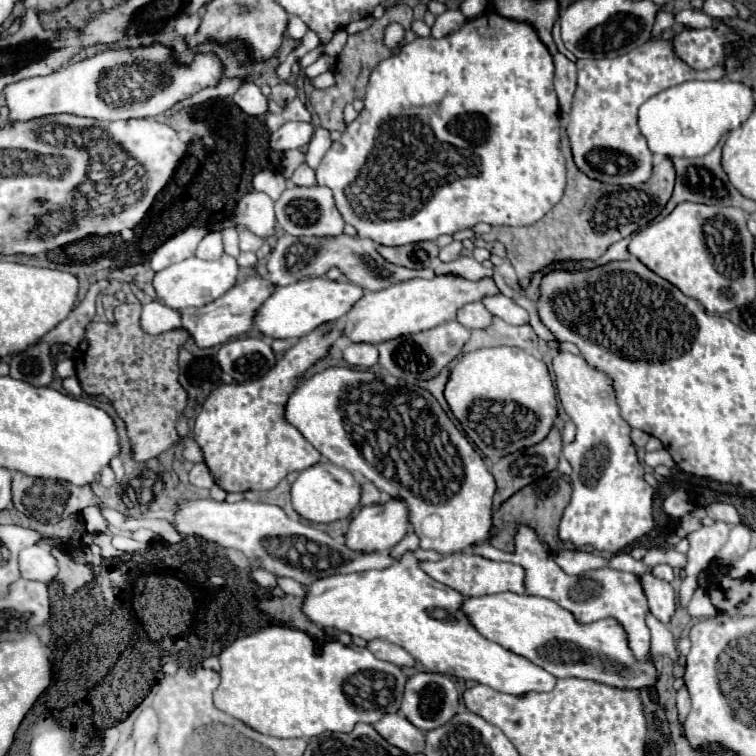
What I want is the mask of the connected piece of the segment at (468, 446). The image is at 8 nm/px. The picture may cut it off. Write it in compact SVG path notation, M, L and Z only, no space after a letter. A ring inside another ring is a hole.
M330 367L326 371L320 371L308 379L304 379L288 397L286 405L284 405L284 419L296 427L306 441L310 441L314 445L314 449L326 457L330 463L348 469L350 473L360 471L366 479L370 479L380 491L386 491L392 497L400 497L408 503L410 509L410 523L414 525L416 535L420 537L420 547L422 549L434 549L440 555L452 555L452 553L460 553L460 551L468 551L472 549L472 545L476 543L486 543L492 539L492 495L496 491L496 483L494 477L490 475L490 471L486 469L480 453L474 449L474 445L454 427L454 423L448 419L448 415L442 411L442 407L438 405L438 401L424 389L420 389L414 383L408 381L400 381L388 375L380 375L380 373L372 373L372 371L358 371L358 369L350 369L350 367Z

